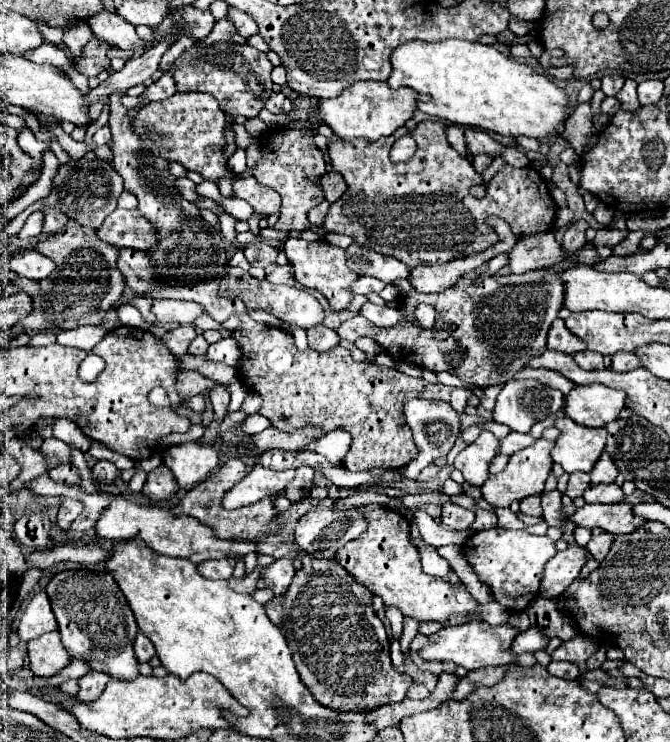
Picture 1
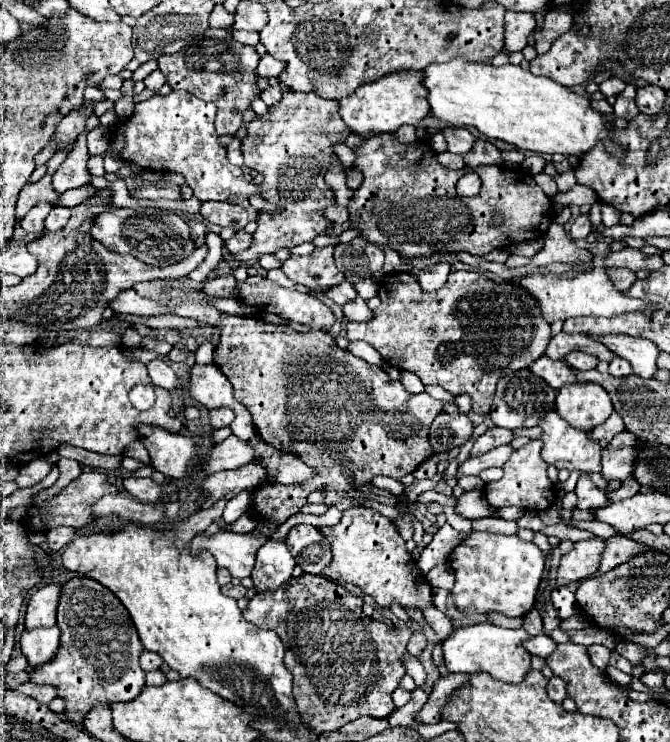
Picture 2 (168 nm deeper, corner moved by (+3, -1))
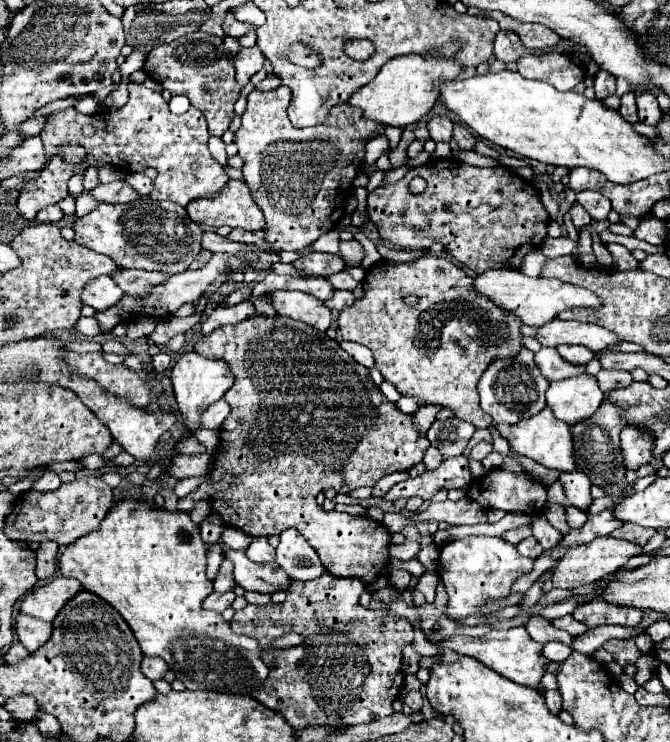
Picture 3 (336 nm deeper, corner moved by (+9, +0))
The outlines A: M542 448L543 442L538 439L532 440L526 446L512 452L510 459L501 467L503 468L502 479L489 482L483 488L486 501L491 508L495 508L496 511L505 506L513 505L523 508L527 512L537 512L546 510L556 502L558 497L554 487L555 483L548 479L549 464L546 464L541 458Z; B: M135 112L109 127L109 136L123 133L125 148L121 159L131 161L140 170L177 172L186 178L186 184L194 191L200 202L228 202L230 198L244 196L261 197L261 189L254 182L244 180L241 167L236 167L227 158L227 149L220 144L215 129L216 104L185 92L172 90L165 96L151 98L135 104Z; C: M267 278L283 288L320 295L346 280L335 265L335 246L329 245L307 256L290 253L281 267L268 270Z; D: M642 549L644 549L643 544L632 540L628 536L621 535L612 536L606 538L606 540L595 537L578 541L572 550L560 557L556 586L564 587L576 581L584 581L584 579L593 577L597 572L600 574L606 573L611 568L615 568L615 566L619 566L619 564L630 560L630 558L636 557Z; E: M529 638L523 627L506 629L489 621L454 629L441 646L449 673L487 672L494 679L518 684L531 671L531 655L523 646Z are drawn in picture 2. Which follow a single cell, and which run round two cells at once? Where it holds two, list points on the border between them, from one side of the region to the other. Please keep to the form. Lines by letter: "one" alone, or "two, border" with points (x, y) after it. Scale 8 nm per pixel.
A: one
B: one
C: two, border (281, 267), (281, 270), (290, 279), (301, 283), (311, 291)
D: two, border (604, 540), (604, 547), (600, 553), (597, 571)
E: one

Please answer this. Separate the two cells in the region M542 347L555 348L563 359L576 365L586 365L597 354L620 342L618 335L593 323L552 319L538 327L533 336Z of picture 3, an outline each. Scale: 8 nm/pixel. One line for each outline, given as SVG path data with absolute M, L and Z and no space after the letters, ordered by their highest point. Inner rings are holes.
M552 319L538 327L533 336L542 347L556 348L559 345L580 345L588 347L590 351L599 354L620 342L618 335L599 327L593 323L581 323L580 321L563 321Z
M563 344L556 347L555 351L557 351L563 359L566 359L566 361L575 363L576 365L586 365L589 361L592 361L597 357L597 354L590 351L588 347L580 345Z

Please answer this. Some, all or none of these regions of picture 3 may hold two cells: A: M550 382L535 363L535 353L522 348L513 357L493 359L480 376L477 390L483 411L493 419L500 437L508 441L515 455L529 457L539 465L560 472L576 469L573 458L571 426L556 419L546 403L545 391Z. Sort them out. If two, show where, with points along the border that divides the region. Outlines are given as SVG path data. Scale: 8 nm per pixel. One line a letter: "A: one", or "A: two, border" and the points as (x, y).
A: two, border (546, 406), (513, 424), (496, 423), (494, 425)

